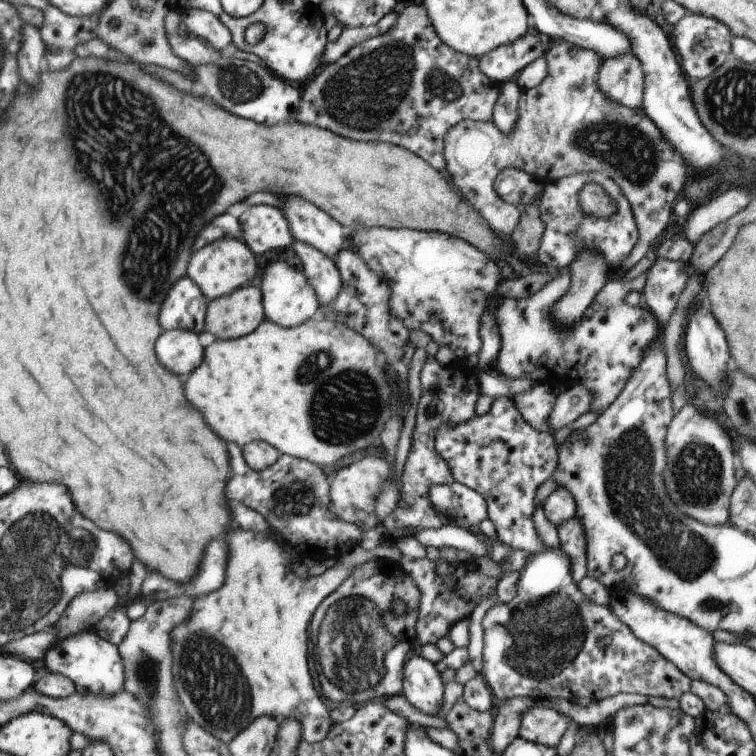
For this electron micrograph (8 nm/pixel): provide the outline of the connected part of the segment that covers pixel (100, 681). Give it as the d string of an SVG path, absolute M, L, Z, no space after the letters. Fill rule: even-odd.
M85 630L56 642L48 650L44 662L49 672L71 678L77 686L77 691L83 694L117 694L124 690L125 664L119 647L99 638L95 630Z

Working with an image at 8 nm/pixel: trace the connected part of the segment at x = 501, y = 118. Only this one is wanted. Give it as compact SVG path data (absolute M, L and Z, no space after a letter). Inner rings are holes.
M513 80L503 82L502 93L494 104L494 117L491 119L503 134L511 134L517 122L517 100L520 89Z

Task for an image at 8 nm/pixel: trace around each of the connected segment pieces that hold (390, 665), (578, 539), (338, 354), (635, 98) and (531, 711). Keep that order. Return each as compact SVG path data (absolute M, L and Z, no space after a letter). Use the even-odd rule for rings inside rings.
M364 562L351 570L351 576L347 577L329 598L326 598L315 609L315 622L311 622L311 636L315 634L315 678L319 678L320 693L333 705L350 702L356 707L384 700L387 697L402 694L403 664L408 655L415 650L414 626L418 616L418 606L421 604L421 591L418 585L403 574L403 588L397 588L397 578L389 578L389 574L383 574L375 568L373 562ZM399 590L405 590L405 599L401 592L401 599L405 603L405 615L395 616L390 612L393 596L399 594Z
M572 517L557 526L559 548L570 559L570 571L576 583L586 577L586 541L582 523Z
M319 316L306 320L299 326L289 328L265 320L253 334L246 337L233 340L215 339L206 348L205 362L189 376L185 386L187 386L187 398L191 398L191 404L199 406L199 410L203 410L203 416L207 418L207 424L221 438L225 438L229 442L237 442L241 446L250 445L253 440L265 440L265 442L273 444L282 455L307 460L307 462L315 462L317 466L319 466L319 462L321 464L331 464L339 456L353 454L355 450L359 450L360 453L363 452L363 448L367 448L377 436L382 436L383 429L386 428L386 424L391 420L391 414L393 414L393 410L391 410L392 387L386 380L386 372L383 371L379 352L374 345L363 338L363 335L360 335L358 331L351 330L351 327L346 324L329 322L329 320Z
M632 52L609 56L597 72L597 88L607 98L634 111L641 108L643 82L641 63Z
M552 707L527 708L519 722L518 736L543 746L557 746L569 726L570 718Z

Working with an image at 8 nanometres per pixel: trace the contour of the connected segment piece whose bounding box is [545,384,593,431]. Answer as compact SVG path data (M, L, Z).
M572 384L567 387L567 390L560 390L545 422L551 426L553 431L571 424L581 414L589 411L591 398L593 394L583 386Z

